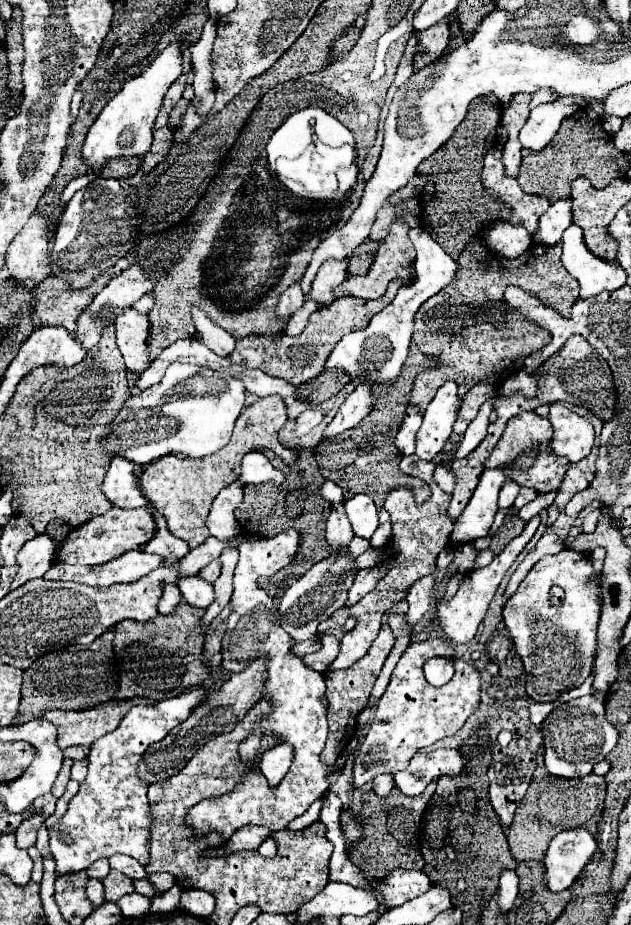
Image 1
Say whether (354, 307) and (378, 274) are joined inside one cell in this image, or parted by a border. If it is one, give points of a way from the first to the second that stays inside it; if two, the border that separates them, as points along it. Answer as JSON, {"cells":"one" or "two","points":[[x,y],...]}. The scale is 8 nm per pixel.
{"cells":"two","points":[[336,299],[341,296],[356,296],[362,299],[380,298],[386,292],[391,280],[395,278],[402,280],[404,285]]}

